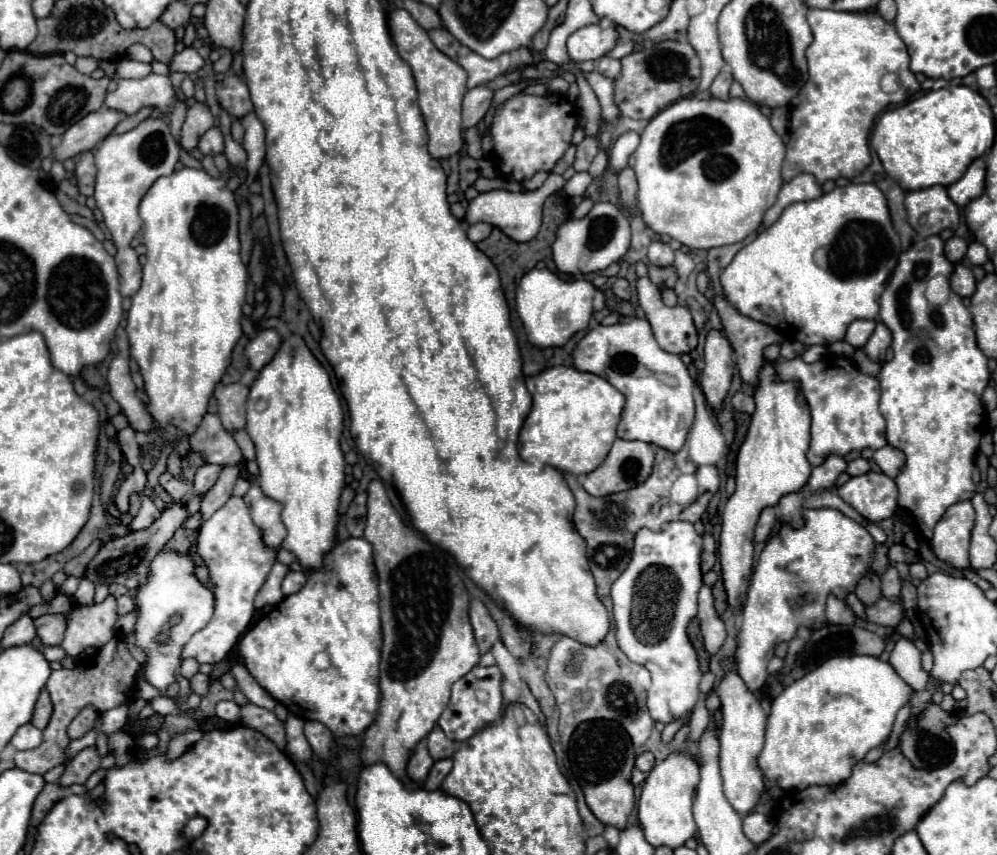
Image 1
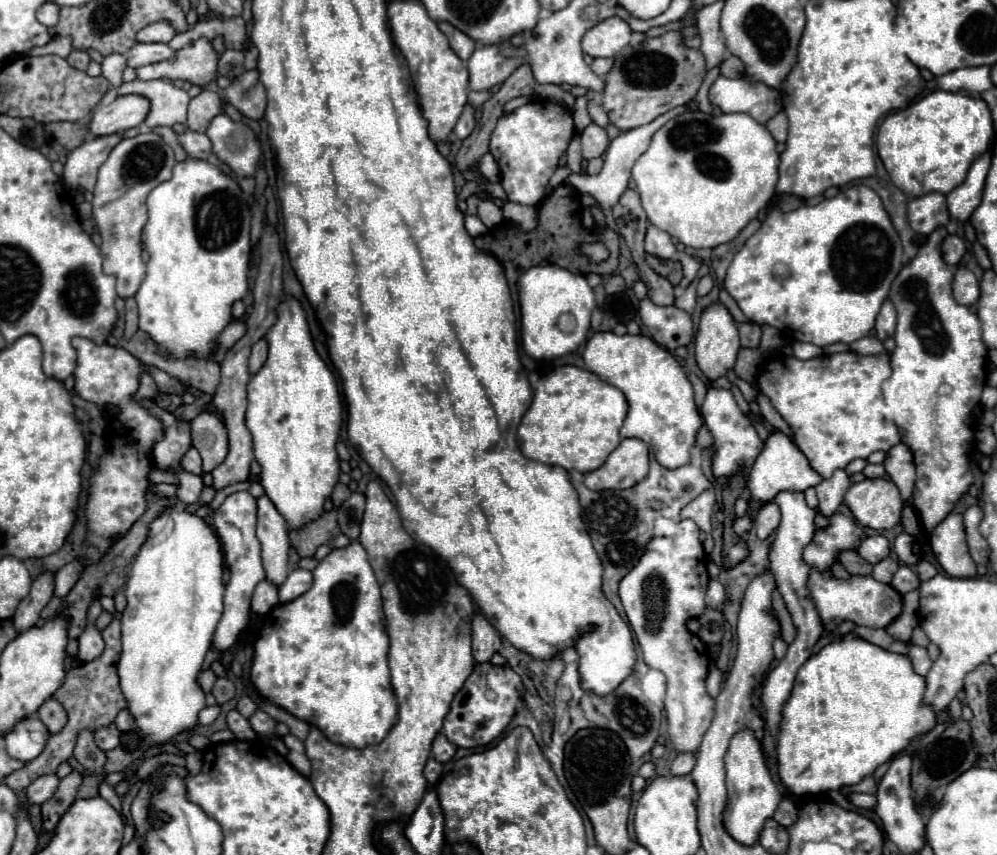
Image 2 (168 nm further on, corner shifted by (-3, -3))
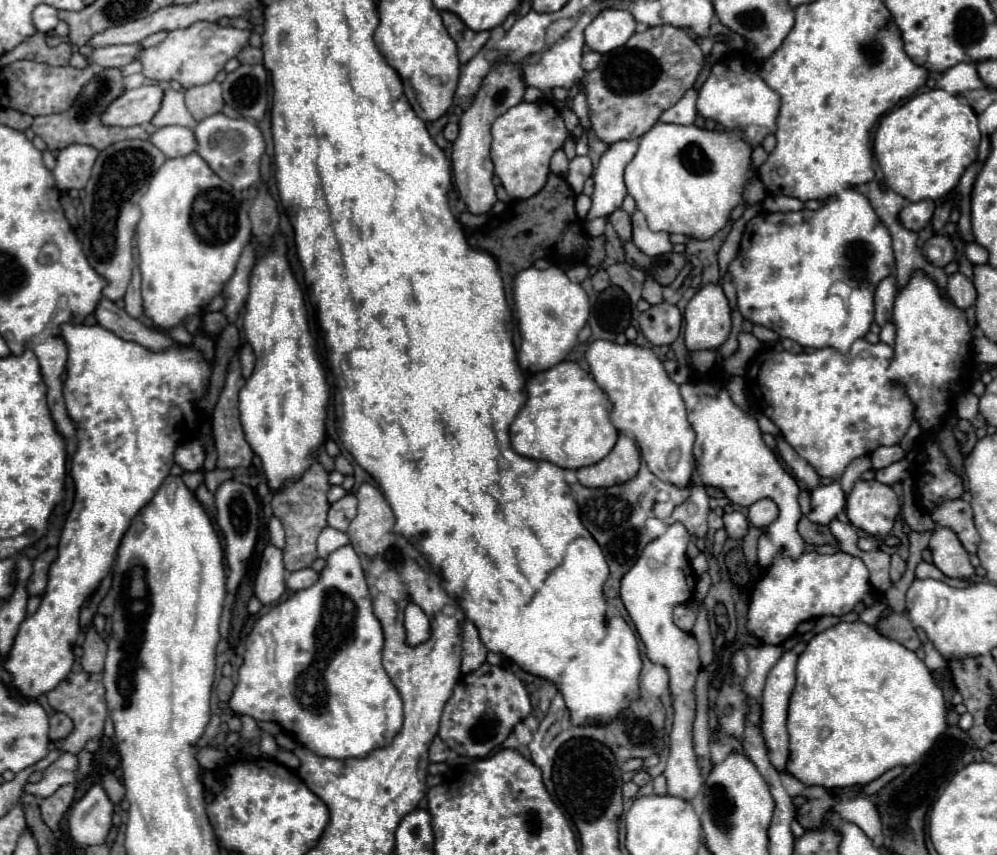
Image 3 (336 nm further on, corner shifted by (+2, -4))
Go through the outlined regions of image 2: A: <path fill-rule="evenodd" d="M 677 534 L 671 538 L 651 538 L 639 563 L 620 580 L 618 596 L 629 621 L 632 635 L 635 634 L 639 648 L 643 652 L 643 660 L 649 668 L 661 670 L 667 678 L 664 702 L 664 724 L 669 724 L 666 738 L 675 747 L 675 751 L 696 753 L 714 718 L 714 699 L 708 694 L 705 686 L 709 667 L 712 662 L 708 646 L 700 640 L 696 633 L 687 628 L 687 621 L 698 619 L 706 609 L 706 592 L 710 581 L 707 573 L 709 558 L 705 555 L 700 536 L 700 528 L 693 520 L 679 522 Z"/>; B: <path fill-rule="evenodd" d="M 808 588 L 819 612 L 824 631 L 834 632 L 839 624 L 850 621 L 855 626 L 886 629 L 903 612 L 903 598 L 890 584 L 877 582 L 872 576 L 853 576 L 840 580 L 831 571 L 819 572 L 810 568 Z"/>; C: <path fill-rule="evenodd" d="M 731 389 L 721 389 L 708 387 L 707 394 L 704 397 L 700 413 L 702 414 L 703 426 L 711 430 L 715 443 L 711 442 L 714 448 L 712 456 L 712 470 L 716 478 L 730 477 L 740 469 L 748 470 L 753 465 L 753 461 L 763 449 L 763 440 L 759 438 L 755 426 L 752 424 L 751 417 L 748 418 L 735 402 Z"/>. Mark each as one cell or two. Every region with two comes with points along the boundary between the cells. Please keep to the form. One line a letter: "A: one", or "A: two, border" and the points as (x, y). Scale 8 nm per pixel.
A: one
B: one
C: one

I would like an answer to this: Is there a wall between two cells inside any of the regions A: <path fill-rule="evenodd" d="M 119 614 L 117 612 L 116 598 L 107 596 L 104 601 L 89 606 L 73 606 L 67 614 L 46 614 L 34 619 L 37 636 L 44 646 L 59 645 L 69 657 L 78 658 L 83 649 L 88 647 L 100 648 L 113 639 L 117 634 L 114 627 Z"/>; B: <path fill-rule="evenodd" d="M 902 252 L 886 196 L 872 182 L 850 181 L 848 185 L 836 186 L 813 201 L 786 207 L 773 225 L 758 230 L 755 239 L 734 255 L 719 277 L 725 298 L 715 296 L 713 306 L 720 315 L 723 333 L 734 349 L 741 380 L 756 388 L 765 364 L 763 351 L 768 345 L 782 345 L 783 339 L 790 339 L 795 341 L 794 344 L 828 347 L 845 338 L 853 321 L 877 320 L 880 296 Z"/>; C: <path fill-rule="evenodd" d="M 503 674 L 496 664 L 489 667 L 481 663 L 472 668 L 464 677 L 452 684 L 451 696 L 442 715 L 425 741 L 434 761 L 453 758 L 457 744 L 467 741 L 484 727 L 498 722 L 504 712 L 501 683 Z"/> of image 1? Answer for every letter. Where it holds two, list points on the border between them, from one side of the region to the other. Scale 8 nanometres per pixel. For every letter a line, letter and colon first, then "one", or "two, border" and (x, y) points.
A: two, border (67, 613), (65, 631), (59, 645)
B: two, border (724, 298), (741, 315), (768, 324), (783, 338)
C: two, border (437, 726), (446, 735), (456, 744)

